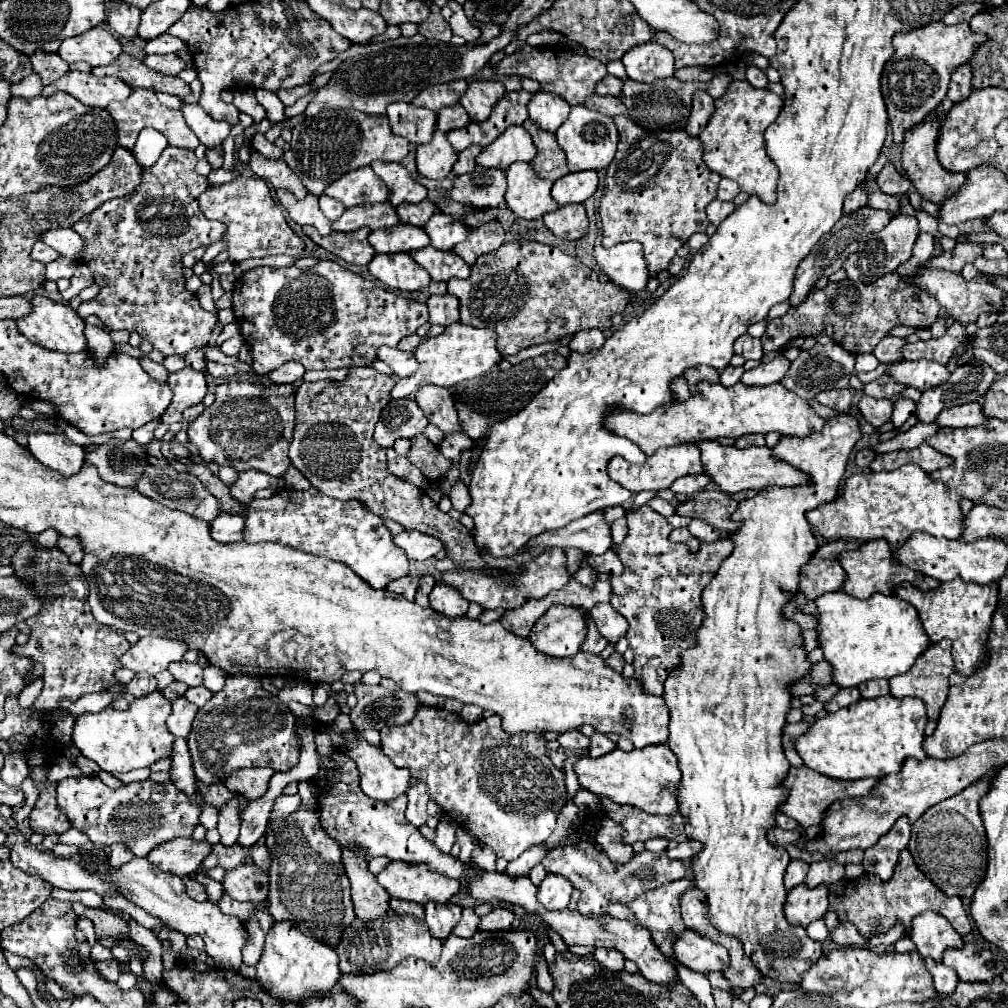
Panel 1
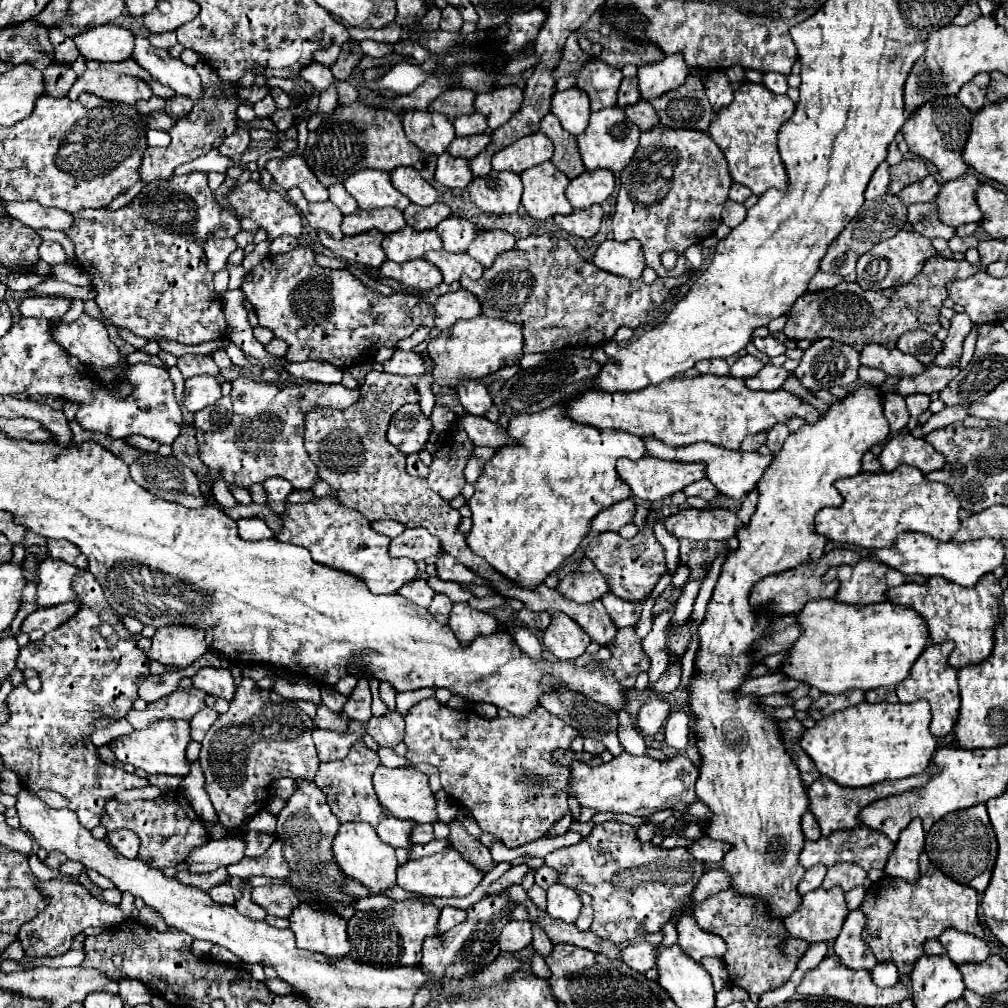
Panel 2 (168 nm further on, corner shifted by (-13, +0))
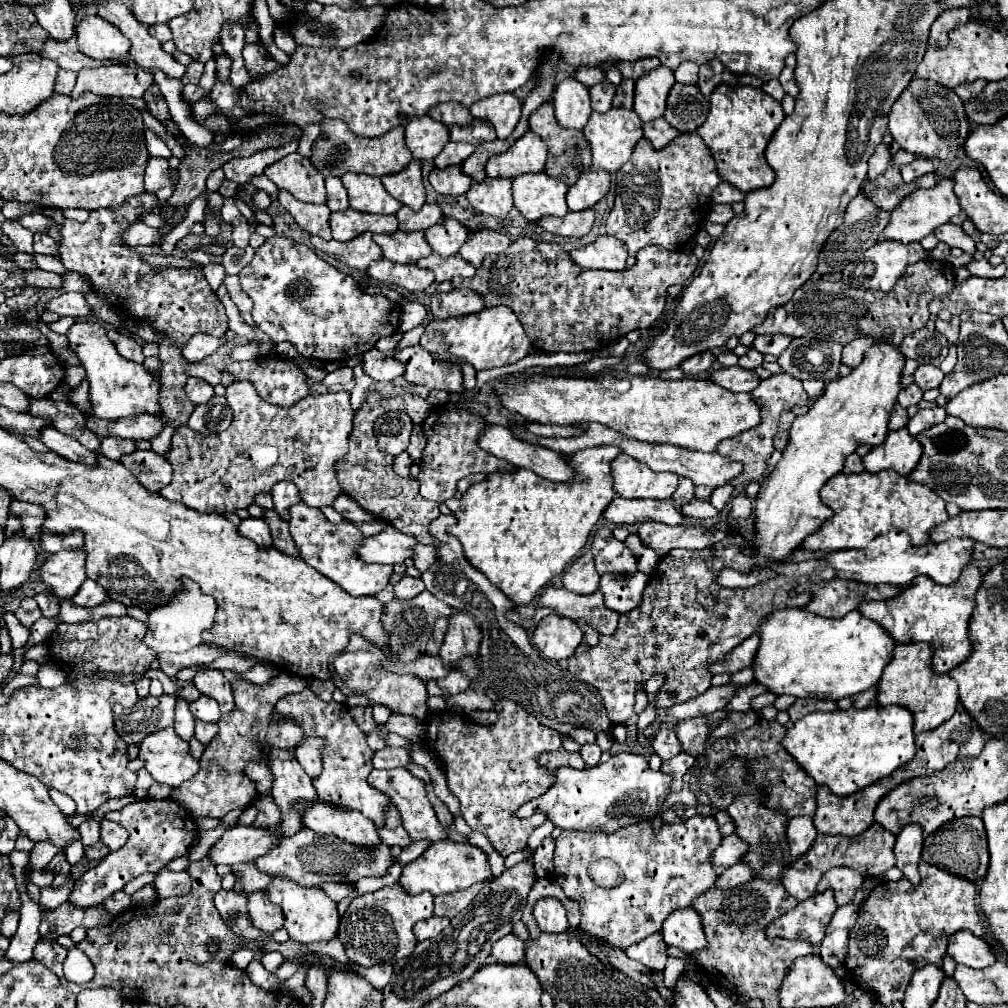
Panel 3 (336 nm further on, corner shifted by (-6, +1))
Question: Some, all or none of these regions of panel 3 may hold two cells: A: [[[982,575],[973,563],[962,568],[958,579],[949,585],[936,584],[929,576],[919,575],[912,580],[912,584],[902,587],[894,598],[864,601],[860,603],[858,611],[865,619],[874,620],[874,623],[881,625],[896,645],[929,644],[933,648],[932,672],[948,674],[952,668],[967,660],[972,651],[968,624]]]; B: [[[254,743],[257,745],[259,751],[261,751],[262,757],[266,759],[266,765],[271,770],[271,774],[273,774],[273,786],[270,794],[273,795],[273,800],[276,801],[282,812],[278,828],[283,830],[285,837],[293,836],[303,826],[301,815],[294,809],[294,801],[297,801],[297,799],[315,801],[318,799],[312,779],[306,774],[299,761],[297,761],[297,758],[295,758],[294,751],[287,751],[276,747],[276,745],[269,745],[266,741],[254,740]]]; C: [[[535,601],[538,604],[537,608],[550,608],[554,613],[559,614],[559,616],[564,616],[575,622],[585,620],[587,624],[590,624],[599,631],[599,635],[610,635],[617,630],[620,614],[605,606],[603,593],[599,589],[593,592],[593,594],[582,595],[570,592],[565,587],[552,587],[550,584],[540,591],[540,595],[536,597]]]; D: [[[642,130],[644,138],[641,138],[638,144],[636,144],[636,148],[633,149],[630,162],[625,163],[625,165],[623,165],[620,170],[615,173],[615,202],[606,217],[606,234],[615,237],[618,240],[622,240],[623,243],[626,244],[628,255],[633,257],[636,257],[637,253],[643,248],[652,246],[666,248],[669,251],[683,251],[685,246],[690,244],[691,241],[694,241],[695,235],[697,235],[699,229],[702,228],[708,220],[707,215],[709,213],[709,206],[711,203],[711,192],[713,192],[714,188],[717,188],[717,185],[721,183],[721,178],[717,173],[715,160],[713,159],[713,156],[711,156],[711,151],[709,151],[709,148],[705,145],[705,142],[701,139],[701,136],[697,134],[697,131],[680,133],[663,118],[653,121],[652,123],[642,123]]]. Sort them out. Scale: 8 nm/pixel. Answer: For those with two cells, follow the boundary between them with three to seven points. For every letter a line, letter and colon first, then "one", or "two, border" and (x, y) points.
A: one
B: one
C: one
D: two, border (680, 133), (675, 139), (659, 148), (655, 148), (644, 138)

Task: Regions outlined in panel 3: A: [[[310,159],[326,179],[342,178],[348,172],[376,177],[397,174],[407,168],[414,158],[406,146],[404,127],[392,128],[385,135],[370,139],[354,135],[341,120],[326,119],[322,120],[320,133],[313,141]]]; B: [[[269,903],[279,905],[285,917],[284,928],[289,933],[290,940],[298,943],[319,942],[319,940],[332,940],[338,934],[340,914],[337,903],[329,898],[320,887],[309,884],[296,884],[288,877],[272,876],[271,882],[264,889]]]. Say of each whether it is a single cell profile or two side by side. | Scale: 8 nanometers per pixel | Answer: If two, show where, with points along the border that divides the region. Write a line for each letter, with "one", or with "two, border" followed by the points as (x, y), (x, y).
A: one
B: one

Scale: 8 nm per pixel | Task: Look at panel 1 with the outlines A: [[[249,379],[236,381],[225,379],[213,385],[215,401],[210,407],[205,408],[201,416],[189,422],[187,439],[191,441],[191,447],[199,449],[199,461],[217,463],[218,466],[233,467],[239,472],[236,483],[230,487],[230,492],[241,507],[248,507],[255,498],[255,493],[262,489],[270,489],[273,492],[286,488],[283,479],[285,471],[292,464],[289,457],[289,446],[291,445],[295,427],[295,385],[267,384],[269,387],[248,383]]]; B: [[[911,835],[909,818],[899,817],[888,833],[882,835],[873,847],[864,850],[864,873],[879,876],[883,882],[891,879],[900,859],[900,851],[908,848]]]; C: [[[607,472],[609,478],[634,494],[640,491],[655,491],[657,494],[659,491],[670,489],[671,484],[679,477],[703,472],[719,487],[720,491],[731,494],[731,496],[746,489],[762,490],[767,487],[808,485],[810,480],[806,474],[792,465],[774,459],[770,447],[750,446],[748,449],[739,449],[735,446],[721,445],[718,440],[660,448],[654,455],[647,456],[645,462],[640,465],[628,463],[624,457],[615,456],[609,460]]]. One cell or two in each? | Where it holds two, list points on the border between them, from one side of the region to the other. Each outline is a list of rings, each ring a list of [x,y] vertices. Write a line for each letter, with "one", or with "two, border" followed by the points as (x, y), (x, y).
A: two, border (239, 472), (255, 468), (282, 478)
B: one
C: two, border (697, 443), (700, 462), (704, 471)

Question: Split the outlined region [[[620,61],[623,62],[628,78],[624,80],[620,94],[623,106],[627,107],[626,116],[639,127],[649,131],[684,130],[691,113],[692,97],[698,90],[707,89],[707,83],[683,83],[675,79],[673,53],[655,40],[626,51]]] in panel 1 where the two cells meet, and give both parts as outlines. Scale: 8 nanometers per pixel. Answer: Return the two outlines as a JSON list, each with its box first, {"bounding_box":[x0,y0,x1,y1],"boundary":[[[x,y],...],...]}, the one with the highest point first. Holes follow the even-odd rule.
[{"bounding_box":[622,40,674,83],"boundary":[[[655,40],[626,51],[622,59],[627,78],[639,83],[653,83],[673,76],[674,56]]]},{"bounding_box":[620,76,707,131],"boundary":[[[674,76],[667,79],[658,79],[653,83],[639,83],[632,79],[624,80],[624,87],[620,99],[627,107],[629,119],[643,129],[649,131],[684,130],[692,108],[692,97],[698,90],[707,89],[707,83],[701,81],[688,81],[683,83]]]}]

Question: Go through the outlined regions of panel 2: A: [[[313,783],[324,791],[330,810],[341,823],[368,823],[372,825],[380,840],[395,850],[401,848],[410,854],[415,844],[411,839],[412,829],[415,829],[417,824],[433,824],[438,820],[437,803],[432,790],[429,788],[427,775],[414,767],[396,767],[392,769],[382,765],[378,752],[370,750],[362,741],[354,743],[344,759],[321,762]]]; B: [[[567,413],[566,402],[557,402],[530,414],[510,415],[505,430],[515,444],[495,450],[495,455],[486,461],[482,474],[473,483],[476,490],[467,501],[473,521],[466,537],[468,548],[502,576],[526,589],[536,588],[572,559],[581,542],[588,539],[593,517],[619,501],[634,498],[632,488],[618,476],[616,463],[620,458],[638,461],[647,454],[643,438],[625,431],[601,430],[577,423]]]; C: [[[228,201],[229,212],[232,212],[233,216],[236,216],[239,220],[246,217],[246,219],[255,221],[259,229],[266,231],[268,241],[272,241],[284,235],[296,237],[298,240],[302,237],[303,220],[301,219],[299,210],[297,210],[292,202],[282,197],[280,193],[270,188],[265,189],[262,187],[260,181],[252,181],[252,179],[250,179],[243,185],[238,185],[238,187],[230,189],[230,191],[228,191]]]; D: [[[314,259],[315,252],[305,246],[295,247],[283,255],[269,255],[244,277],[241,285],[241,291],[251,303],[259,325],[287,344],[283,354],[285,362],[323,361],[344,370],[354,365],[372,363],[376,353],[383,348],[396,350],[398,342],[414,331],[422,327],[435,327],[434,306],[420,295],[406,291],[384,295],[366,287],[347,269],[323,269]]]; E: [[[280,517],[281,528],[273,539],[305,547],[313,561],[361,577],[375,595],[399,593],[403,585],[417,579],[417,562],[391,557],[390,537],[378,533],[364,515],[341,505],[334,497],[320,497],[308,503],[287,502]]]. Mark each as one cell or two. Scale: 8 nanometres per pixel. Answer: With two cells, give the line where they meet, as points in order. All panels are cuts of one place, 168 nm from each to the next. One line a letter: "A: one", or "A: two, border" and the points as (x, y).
A: two, border (380, 763), (372, 774), (372, 785), (377, 800), (393, 815), (409, 818), (416, 824)
B: one
C: one
D: one
E: one

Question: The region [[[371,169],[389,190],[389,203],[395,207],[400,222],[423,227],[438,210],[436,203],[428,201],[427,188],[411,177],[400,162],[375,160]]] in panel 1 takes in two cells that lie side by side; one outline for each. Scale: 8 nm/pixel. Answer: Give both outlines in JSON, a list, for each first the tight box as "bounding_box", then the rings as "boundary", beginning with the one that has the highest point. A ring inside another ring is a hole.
[{"bounding_box":[371,160,427,207],"boundary":[[[375,160],[371,169],[389,190],[389,203],[397,207],[401,203],[420,203],[427,198],[427,188],[411,177],[410,172],[400,162]]]},{"bounding_box":[395,198,438,227],"boundary":[[[427,198],[420,203],[401,203],[395,207],[400,222],[423,227],[438,210],[436,203]]]}]

